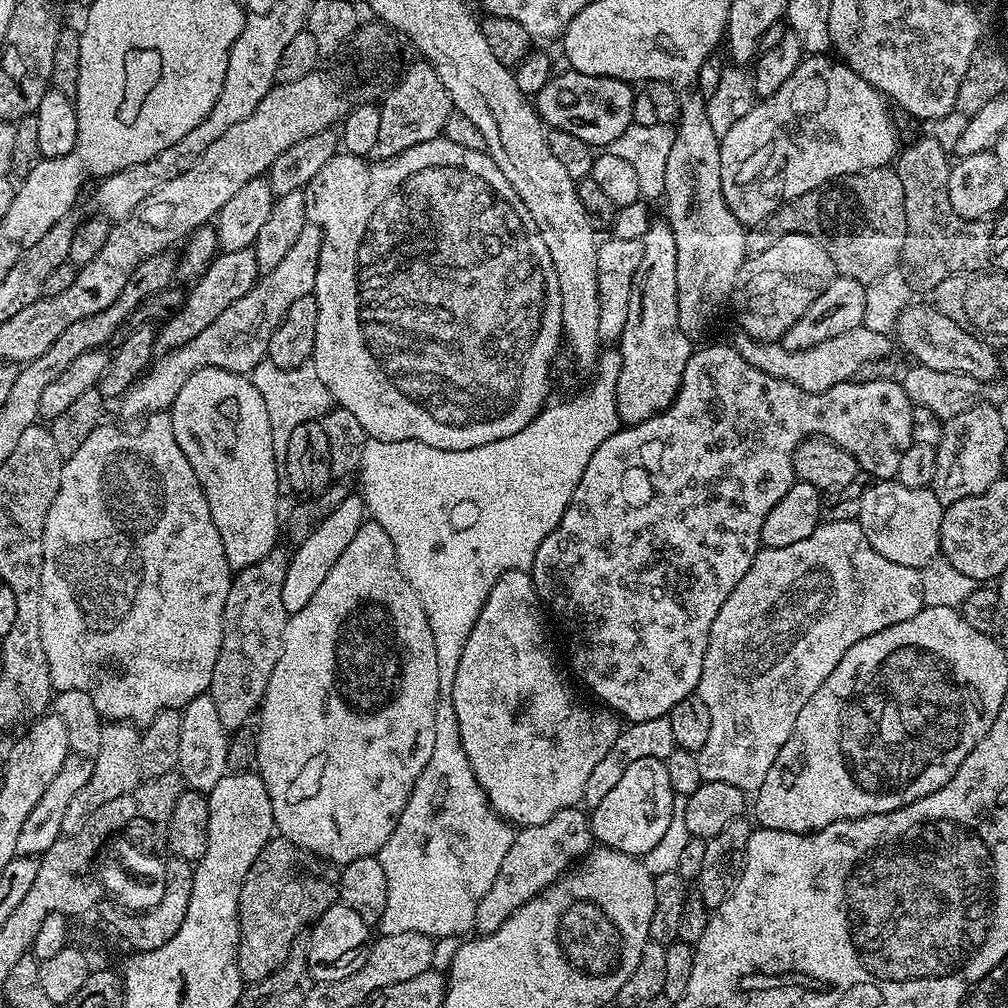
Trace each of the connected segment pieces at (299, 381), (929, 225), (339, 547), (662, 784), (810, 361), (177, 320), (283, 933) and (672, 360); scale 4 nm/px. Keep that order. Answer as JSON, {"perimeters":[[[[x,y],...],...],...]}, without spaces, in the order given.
{"perimeters":[[[[267,358],[250,373],[253,386],[262,395],[270,419],[271,445],[274,446],[276,467],[285,466],[286,450],[289,448],[290,435],[302,422],[317,420],[332,406],[332,399],[322,380],[315,377],[315,371],[304,365],[298,368],[280,368]]],[[[932,136],[916,140],[908,149],[901,151],[894,161],[898,178],[904,187],[906,206],[906,242],[902,246],[900,264],[902,271],[917,293],[931,293],[937,286],[951,276],[963,272],[979,272],[989,263],[992,250],[992,228],[982,220],[967,220],[954,214],[954,206],[948,201],[948,170],[950,159],[944,148]]],[[[350,494],[331,514],[326,514],[322,522],[318,522],[310,538],[306,538],[301,544],[291,549],[286,578],[282,578],[282,603],[288,614],[302,610],[302,606],[310,602],[310,597],[318,590],[318,586],[322,586],[326,574],[330,574],[330,566],[338,562],[342,550],[350,546],[354,534],[358,534],[358,530],[365,522],[366,509],[363,495]]],[[[638,758],[638,762],[622,774],[618,786],[614,786],[614,790],[610,790],[610,794],[606,794],[606,798],[591,809],[593,841],[627,856],[643,858],[647,852],[654,850],[654,846],[658,846],[662,834],[666,834],[666,826],[670,826],[672,817],[673,799],[670,777],[666,774],[663,760]]],[[[858,327],[846,330],[846,334],[838,334],[838,338],[829,338],[826,342],[818,342],[818,346],[810,346],[810,350],[786,350],[778,342],[756,340],[753,336],[737,335],[734,347],[746,362],[766,374],[779,380],[790,382],[807,392],[825,392],[839,384],[855,381],[859,368],[866,362],[887,360],[893,355],[894,340],[889,333]]],[[[255,247],[233,252],[221,251],[212,265],[196,277],[180,309],[164,325],[156,328],[156,352],[167,354],[178,350],[178,346],[186,346],[190,338],[198,338],[198,334],[202,334],[202,330],[206,330],[206,326],[210,326],[210,322],[214,322],[214,318],[226,310],[226,306],[234,306],[238,298],[245,296],[255,286],[261,274]]],[[[282,835],[269,840],[262,854],[254,858],[254,866],[250,866],[240,891],[240,941],[236,947],[236,965],[241,981],[257,984],[262,978],[274,974],[274,970],[286,962],[296,935],[311,929],[317,918],[326,914],[339,898],[340,868],[337,865],[315,856]]],[[[667,222],[649,223],[643,241],[642,263],[638,265],[634,286],[630,290],[630,314],[626,314],[626,326],[618,341],[622,354],[622,374],[618,374],[616,401],[621,421],[628,426],[654,418],[676,401],[680,383],[684,381],[686,362],[694,351],[693,341],[678,322],[678,246],[674,242],[672,228]]]]}

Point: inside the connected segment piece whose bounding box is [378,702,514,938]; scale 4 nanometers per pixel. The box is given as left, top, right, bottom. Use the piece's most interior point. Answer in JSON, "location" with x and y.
{"location":[444,854]}

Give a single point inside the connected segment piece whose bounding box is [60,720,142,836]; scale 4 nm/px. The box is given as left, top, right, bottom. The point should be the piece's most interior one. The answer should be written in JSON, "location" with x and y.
{"location":[116,768]}

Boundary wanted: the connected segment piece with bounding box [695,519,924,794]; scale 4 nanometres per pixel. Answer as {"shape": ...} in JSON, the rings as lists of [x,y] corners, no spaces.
{"shape":[[[859,519],[846,522],[822,522],[810,534],[810,538],[802,538],[802,542],[794,542],[791,546],[781,548],[761,547],[756,553],[750,570],[734,586],[730,598],[722,602],[722,610],[718,610],[718,618],[714,618],[714,626],[710,626],[710,638],[706,646],[706,654],[702,662],[702,674],[695,690],[695,695],[706,702],[710,710],[710,738],[706,738],[706,746],[696,753],[698,758],[698,774],[702,774],[704,781],[730,782],[730,786],[738,786],[745,794],[755,794],[760,789],[762,782],[766,782],[766,774],[770,774],[770,766],[774,766],[774,758],[778,758],[778,750],[786,746],[786,738],[794,730],[798,722],[798,714],[802,714],[802,706],[814,698],[814,690],[834,674],[834,666],[842,662],[842,654],[854,646],[854,642],[862,642],[862,638],[870,638],[870,634],[878,634],[878,630],[886,630],[890,626],[898,626],[898,622],[906,622],[906,618],[914,618],[924,607],[922,598],[922,578],[919,568],[898,566],[898,562],[890,562],[890,558],[882,558],[870,542],[866,542],[866,534],[862,534]]]}

